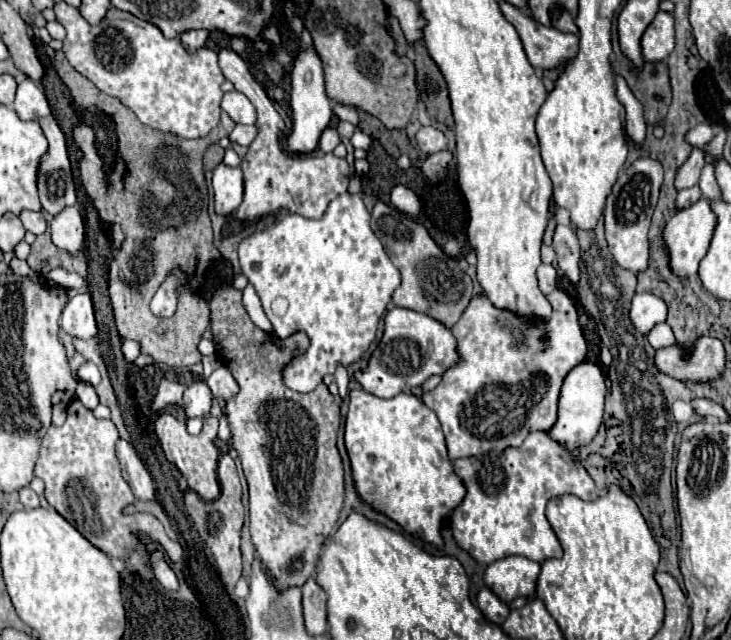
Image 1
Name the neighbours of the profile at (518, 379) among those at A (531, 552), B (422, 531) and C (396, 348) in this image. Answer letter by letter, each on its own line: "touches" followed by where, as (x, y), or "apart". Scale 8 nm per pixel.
A: touches (502, 450)
B: touches (440, 425)
C: touches (456, 351)

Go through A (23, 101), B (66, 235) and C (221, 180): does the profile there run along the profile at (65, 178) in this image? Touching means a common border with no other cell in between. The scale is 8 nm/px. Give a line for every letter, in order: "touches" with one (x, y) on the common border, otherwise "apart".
A: touches (43, 116)
B: touches (64, 208)
C: apart

